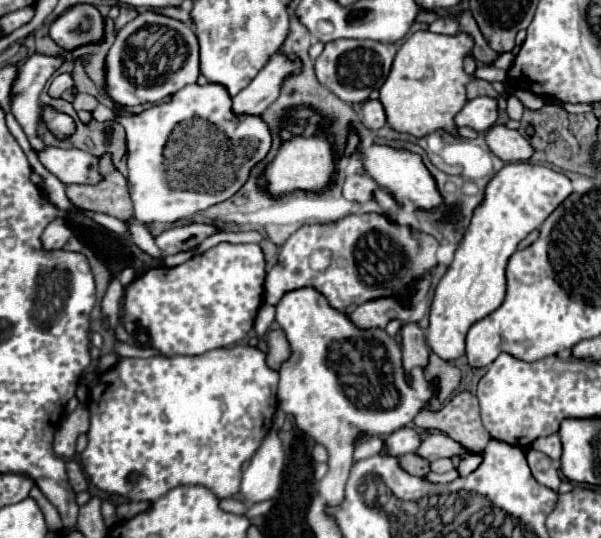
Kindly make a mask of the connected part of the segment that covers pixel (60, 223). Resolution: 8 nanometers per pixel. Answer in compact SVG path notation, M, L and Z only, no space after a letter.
M58 216L46 226L46 230L42 234L42 246L46 246L46 250L64 248L64 244L68 242L70 236L72 236L72 226L68 224L66 216Z

